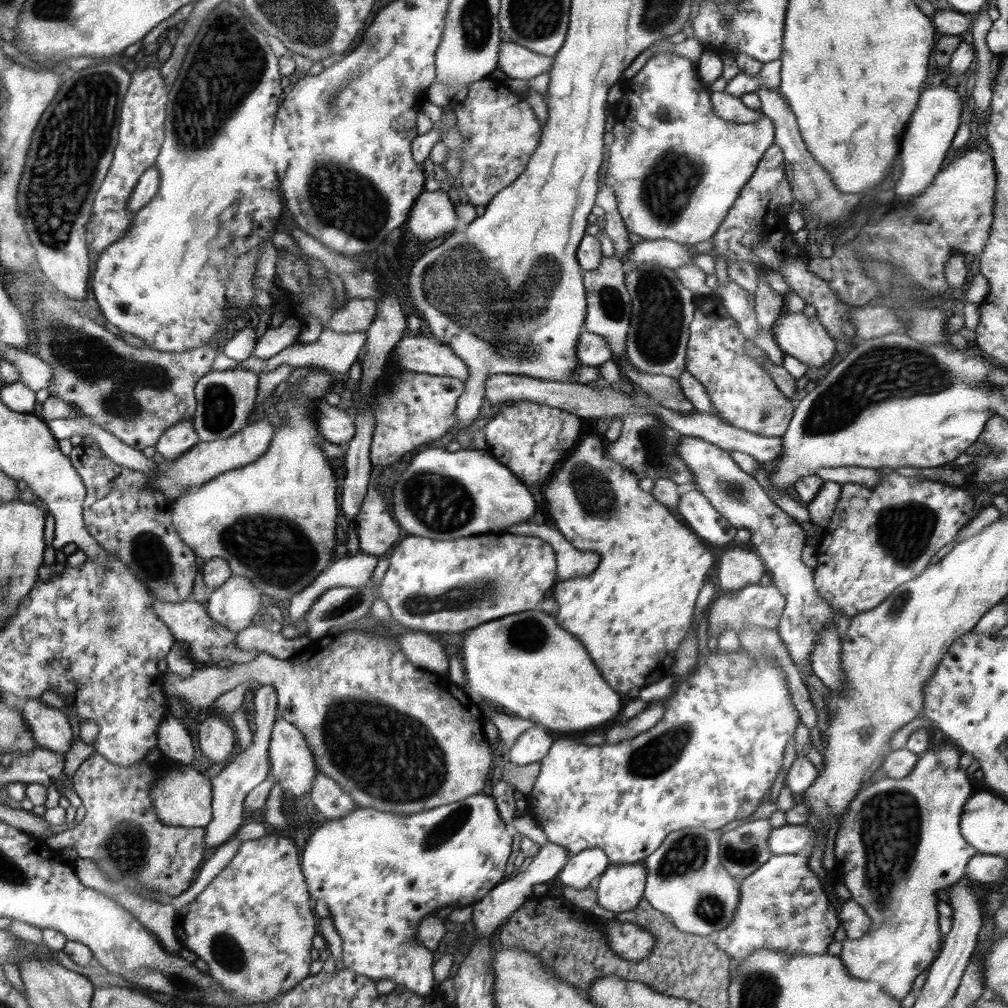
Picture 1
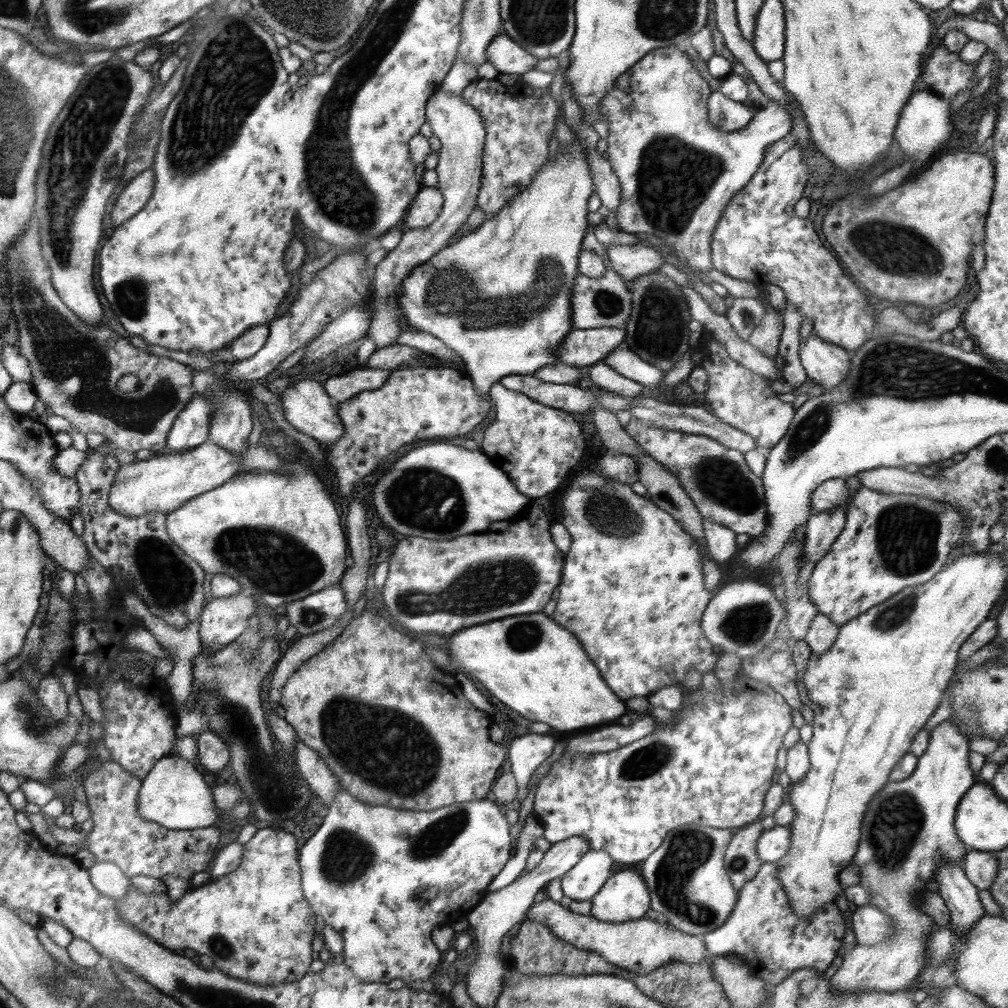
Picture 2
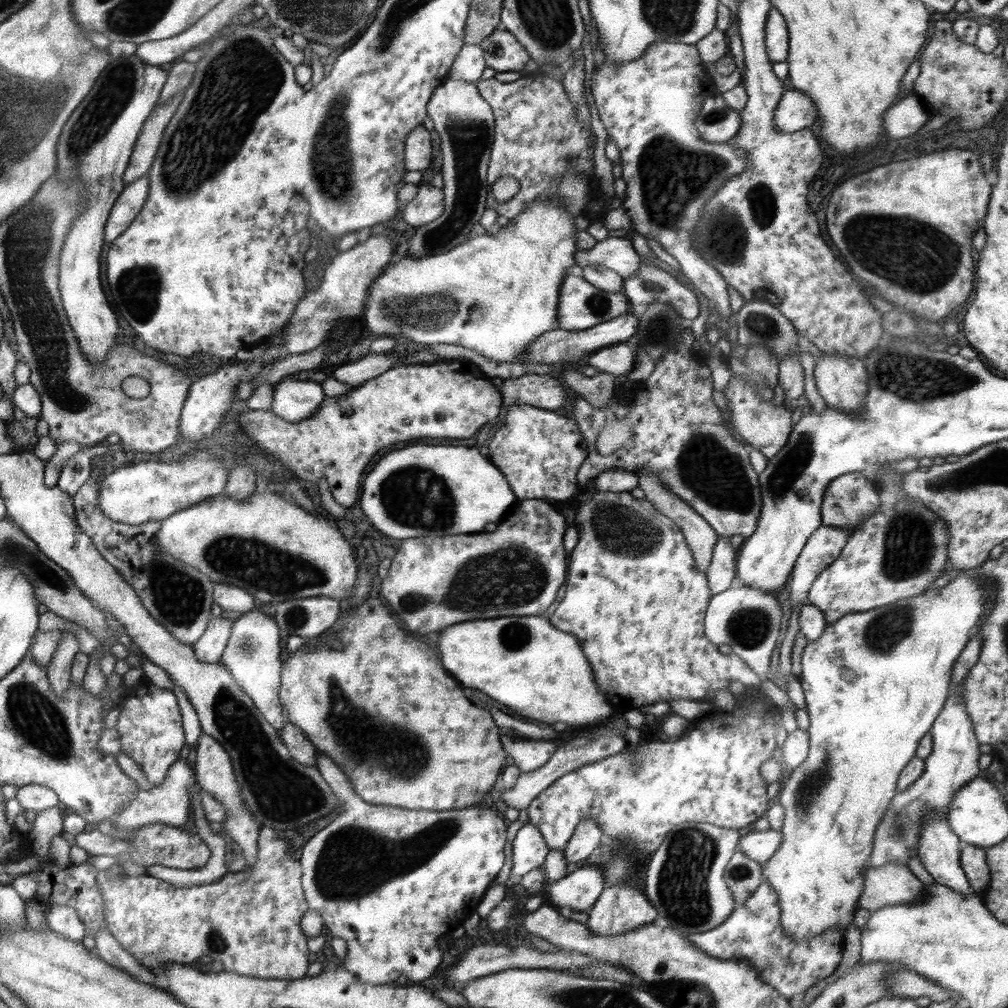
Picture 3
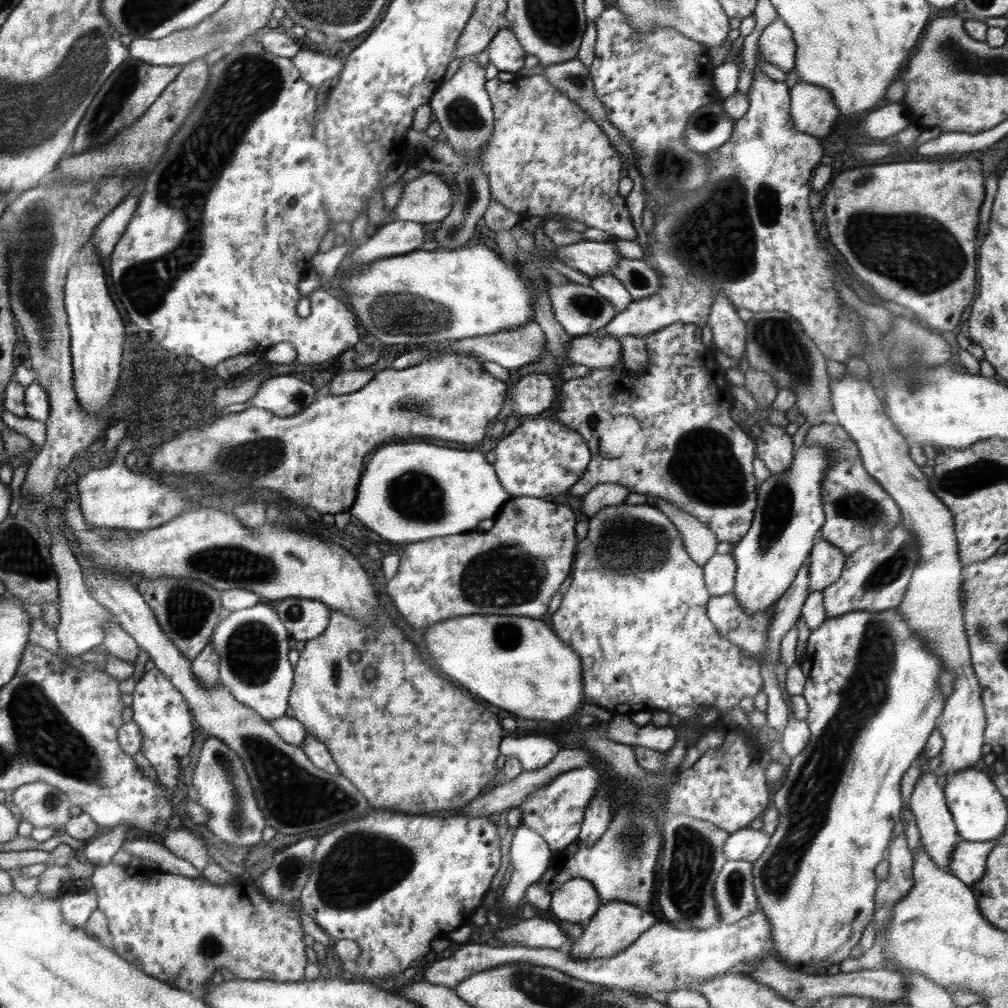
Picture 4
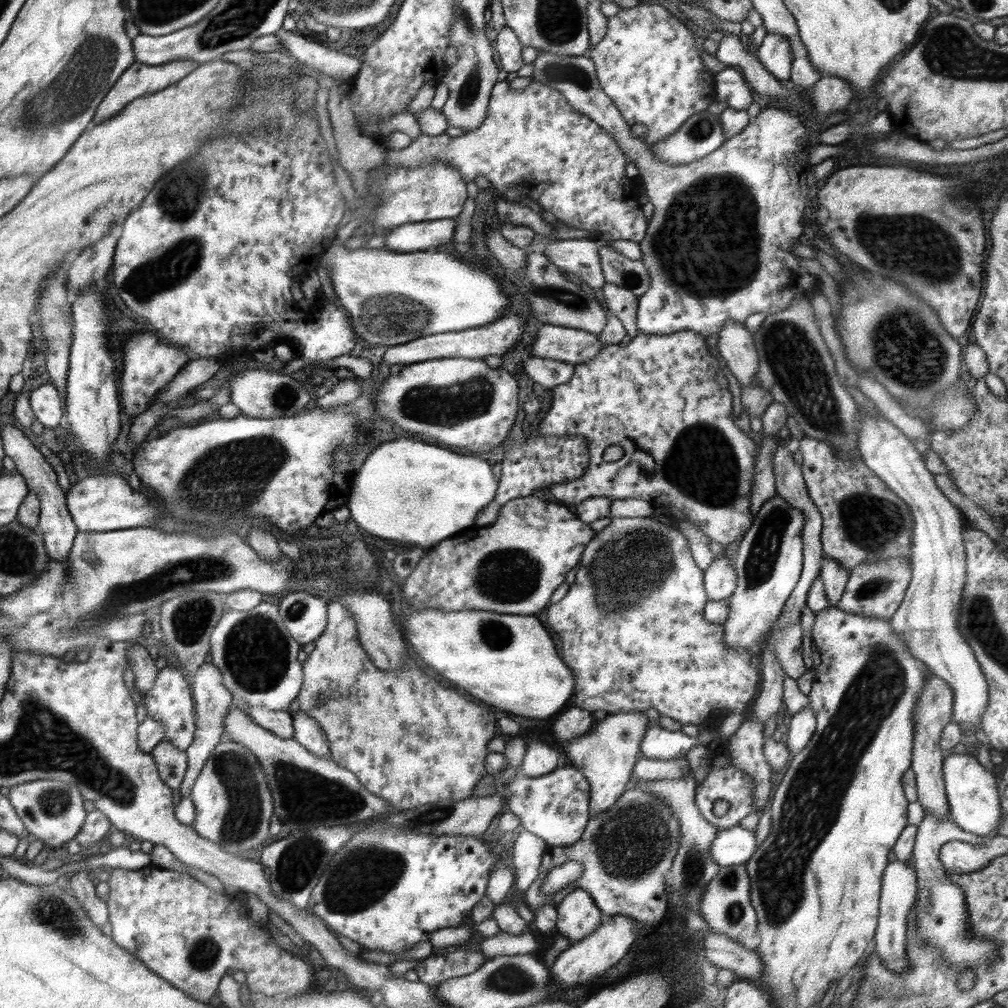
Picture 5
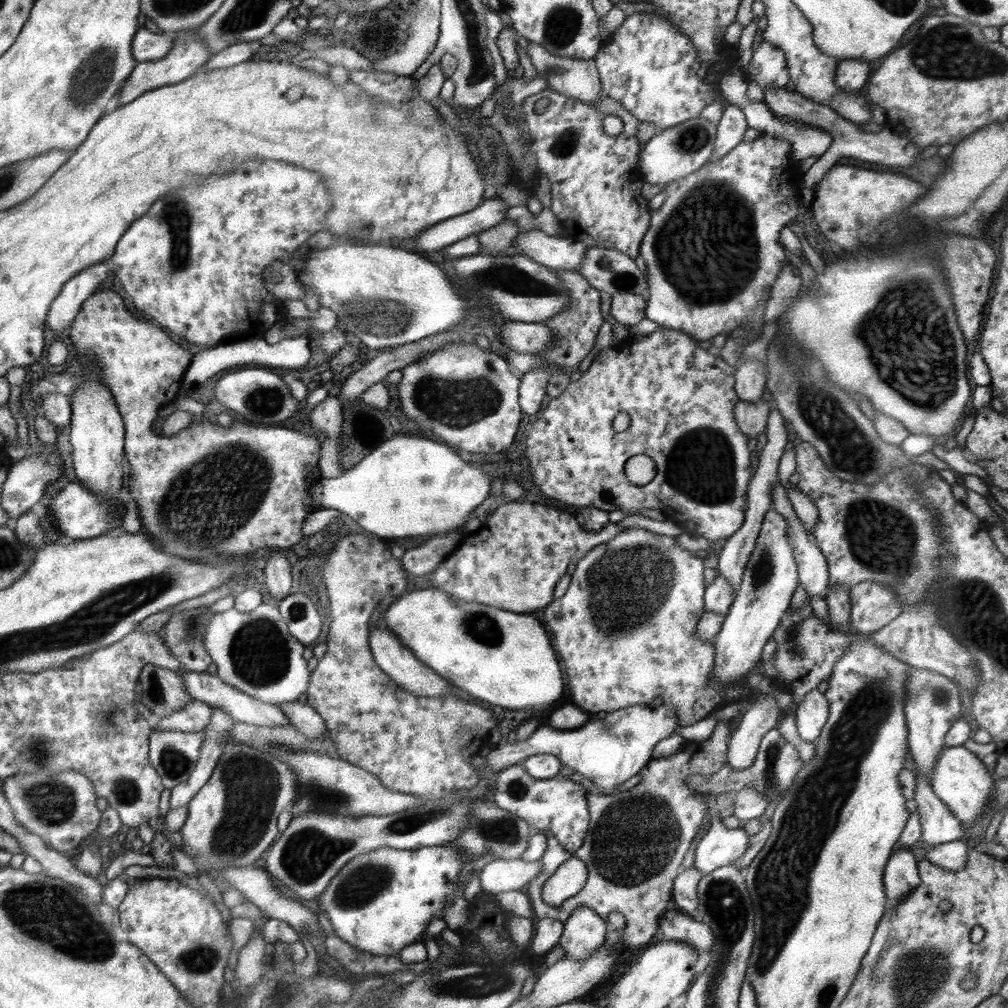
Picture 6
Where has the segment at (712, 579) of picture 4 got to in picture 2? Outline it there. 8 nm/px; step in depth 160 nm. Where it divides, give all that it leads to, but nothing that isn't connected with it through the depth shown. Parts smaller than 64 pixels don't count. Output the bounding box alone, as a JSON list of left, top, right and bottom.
[702,518,736,564]

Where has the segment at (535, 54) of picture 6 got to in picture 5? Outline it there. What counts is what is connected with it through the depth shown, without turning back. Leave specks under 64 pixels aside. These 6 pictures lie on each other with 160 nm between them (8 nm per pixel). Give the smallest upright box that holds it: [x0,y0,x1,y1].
[531,52,820,339]

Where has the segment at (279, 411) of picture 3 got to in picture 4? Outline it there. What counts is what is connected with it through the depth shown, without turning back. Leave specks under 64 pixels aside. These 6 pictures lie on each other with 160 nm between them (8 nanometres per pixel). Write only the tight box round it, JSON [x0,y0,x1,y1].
[247,375,317,417]

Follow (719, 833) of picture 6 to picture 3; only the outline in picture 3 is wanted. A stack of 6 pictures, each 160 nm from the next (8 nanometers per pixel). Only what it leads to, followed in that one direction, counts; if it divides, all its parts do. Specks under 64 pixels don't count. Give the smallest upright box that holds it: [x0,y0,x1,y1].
[735,829,782,863]

